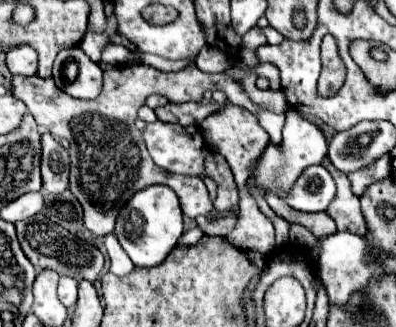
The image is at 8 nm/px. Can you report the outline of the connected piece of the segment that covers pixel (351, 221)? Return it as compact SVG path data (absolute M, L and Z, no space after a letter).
M324 157L322 165L330 171L334 183L336 183L336 197L328 205L326 213L336 221L338 231L348 231L354 235L364 235L366 233L366 223L362 221L362 211L360 211L360 201L354 197L350 189L350 181L344 173L338 173L334 165L330 165L330 159Z

